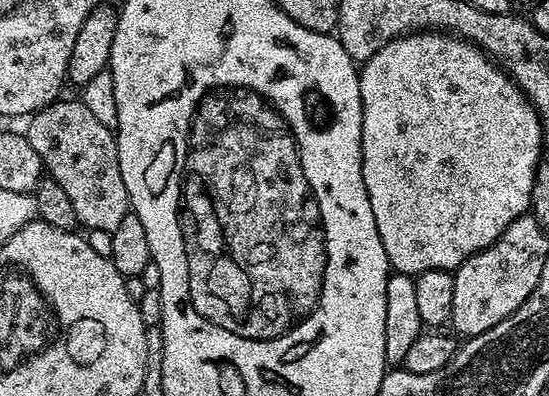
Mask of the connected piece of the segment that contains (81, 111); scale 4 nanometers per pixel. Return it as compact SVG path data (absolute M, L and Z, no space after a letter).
M65 99L33 113L26 123L25 135L39 154L46 173L66 191L78 223L87 230L113 232L131 210L119 170L116 133L102 124L81 100Z

